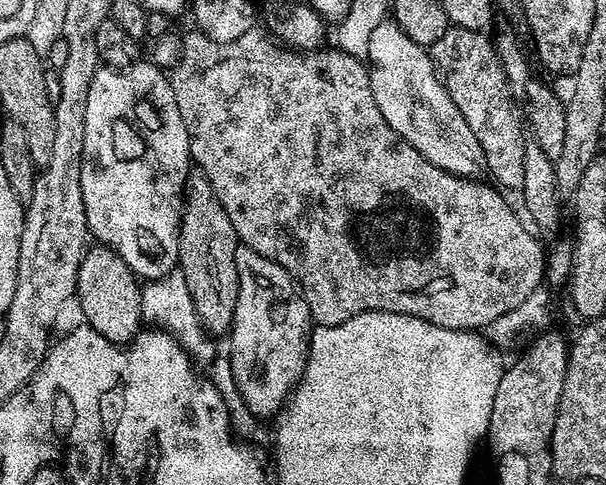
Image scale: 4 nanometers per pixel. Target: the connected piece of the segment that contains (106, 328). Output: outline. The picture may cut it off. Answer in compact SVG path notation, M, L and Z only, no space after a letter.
M94 245L83 254L78 270L77 303L83 317L86 318L83 319L85 326L113 343L129 343L144 323L140 280L110 247Z

